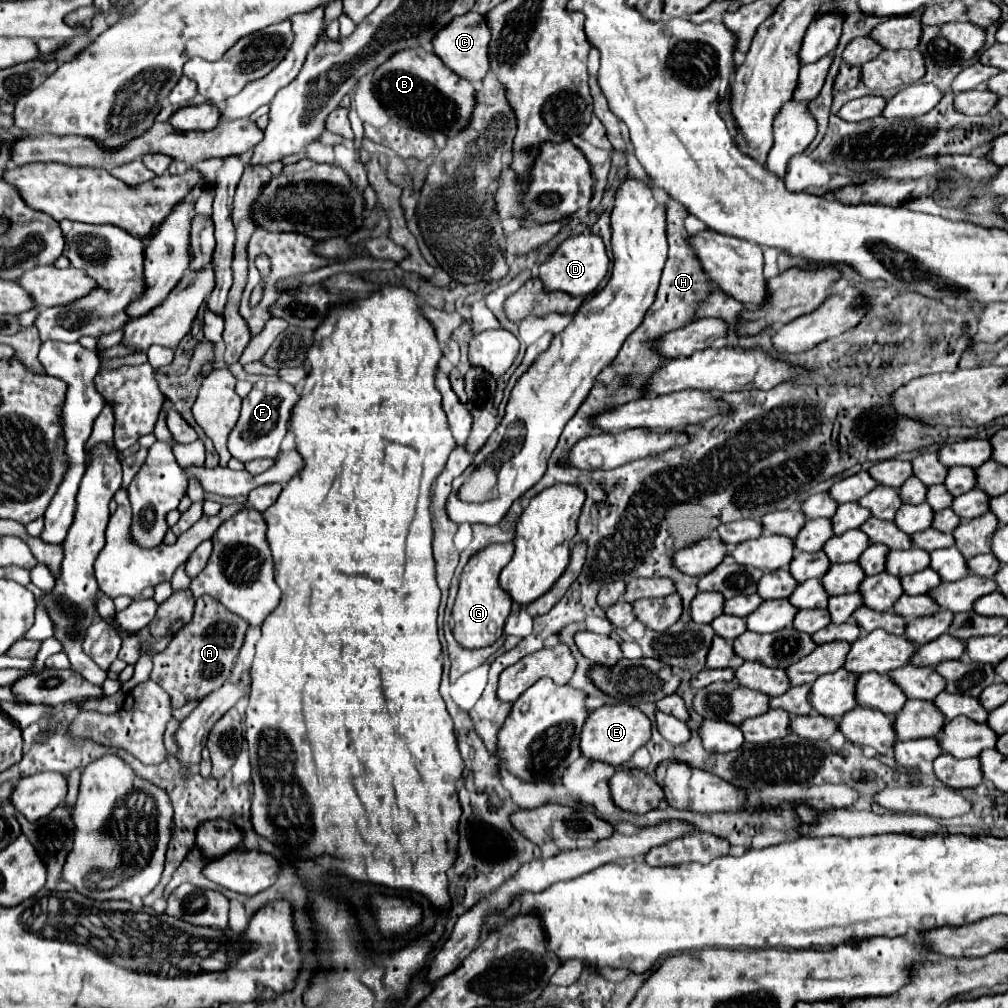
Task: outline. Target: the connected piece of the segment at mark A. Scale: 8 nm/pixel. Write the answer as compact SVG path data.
M208 595L198 597L192 621L184 625L180 633L174 633L170 645L164 651L152 657L154 669L150 679L170 695L174 709L180 709L192 699L202 699L206 693L218 689L228 679L234 659L240 653L246 629L246 621L224 609L220 601Z

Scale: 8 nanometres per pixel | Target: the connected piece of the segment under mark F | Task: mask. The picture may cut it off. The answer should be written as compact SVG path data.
M258 381L252 391L242 399L242 413L238 423L234 425L232 433L228 435L228 449L232 457L240 459L242 463L258 457L274 459L280 449L280 441L288 431L288 423L292 417L292 409L300 395L296 393L294 385L284 381Z

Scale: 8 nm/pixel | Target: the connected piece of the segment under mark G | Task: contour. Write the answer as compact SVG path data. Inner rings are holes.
M512 541L494 543L494 545L484 547L476 555L472 555L468 565L462 571L460 589L456 595L452 617L454 617L454 637L466 649L478 649L478 647L492 645L502 635L502 627L504 627L504 621L510 613L512 601L500 589L498 575L508 565L512 555L514 555L514 543Z

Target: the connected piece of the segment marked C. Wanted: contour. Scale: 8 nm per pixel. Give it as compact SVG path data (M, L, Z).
M470 11L462 17L454 17L448 25L444 25L444 29L440 29L436 37L432 37L432 49L454 73L464 79L480 81L488 71L488 41L490 31L486 27L486 19L480 13Z

